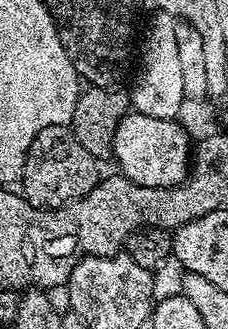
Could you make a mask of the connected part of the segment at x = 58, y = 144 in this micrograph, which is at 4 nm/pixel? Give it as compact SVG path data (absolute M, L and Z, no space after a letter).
M48 124L32 139L28 153L24 159L24 174L22 177L22 195L35 208L60 208L63 204L74 202L100 183L102 171L97 157L90 154L74 138L71 127L63 124Z

